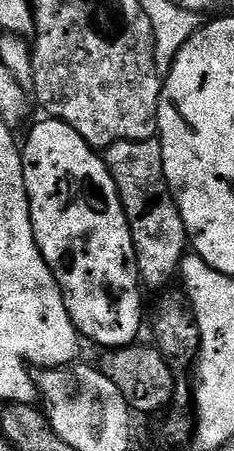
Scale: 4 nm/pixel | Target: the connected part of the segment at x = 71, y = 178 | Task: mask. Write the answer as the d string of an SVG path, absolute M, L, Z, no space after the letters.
M42 120L28 131L27 142L21 145L25 187L37 247L61 287L69 319L73 319L80 338L87 340L88 337L93 344L104 345L102 348L107 351L136 344L140 340L139 328L143 325L143 297L139 294L141 282L135 262L133 235L129 231L113 175L106 160L85 143L69 123Z

